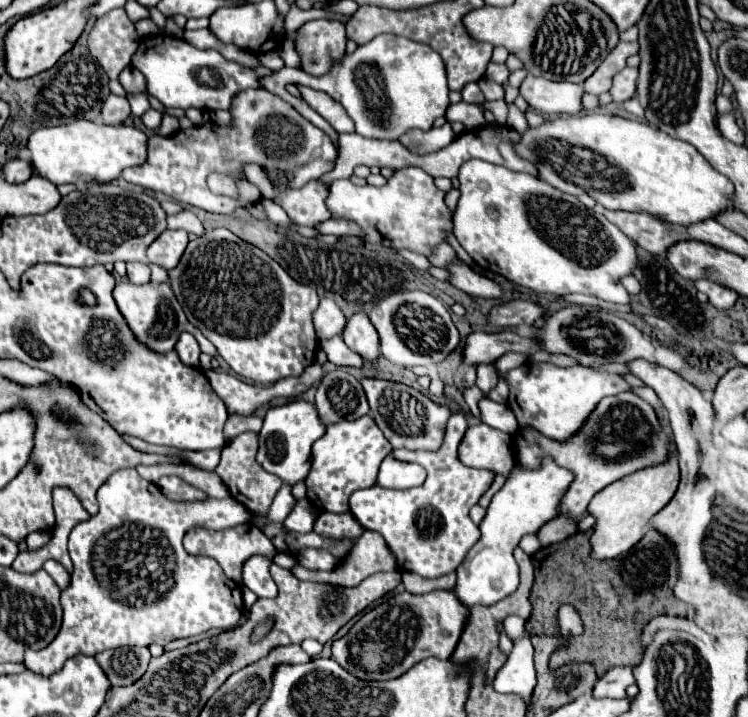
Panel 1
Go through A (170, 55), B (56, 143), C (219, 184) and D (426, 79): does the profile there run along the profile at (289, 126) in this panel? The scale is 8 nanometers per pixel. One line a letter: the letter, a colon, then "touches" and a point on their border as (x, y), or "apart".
A: touches (238, 92)
B: touches (138, 164)
C: touches (219, 193)
D: touches (301, 115)

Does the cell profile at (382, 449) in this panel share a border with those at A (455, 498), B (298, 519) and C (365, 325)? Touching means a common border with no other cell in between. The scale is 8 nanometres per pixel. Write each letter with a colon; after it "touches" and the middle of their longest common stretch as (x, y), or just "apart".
A: touches (358, 490)
B: touches (312, 504)
C: apart

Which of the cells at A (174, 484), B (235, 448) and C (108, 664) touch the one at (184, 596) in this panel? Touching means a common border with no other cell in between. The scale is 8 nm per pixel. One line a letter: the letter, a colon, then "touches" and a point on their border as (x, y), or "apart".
A: touches (178, 501)
B: touches (242, 505)
C: touches (121, 646)

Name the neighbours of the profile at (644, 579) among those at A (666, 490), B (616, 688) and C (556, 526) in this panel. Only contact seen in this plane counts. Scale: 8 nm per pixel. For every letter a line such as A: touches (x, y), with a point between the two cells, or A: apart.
A: touches (589, 551)
B: touches (613, 667)
C: touches (562, 540)

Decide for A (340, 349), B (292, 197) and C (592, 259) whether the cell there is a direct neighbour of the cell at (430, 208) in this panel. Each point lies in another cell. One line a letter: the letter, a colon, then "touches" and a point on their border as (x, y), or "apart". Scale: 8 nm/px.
A: apart
B: touches (325, 203)
C: touches (453, 222)

